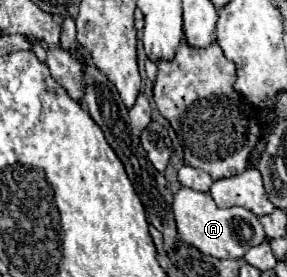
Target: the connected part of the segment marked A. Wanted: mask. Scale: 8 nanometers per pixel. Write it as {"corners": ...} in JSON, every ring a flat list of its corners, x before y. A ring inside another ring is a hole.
{"corners":[[180,188,174,196,174,220,178,226,178,236,184,244,200,250,206,256,214,258,232,258,240,260,250,248,264,242,264,228,258,222,258,216,246,208,216,208,210,194,196,192,192,188]]}

